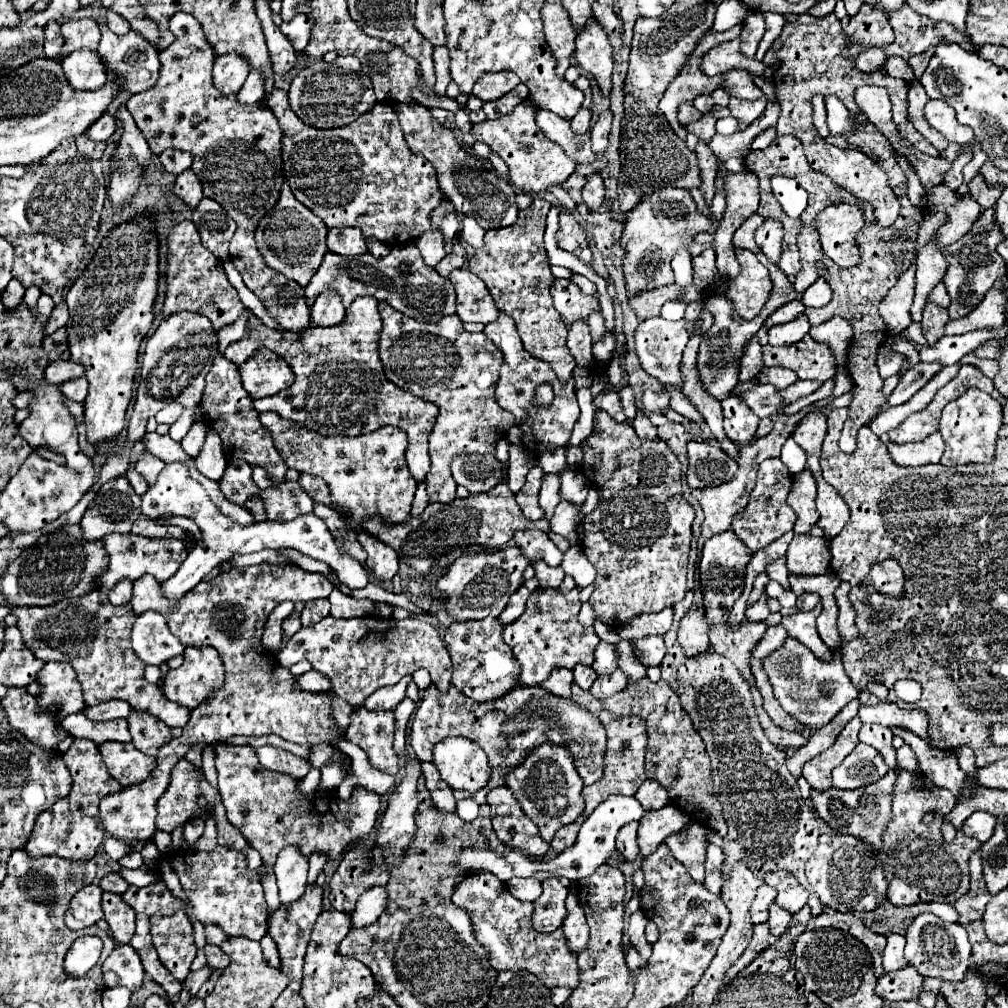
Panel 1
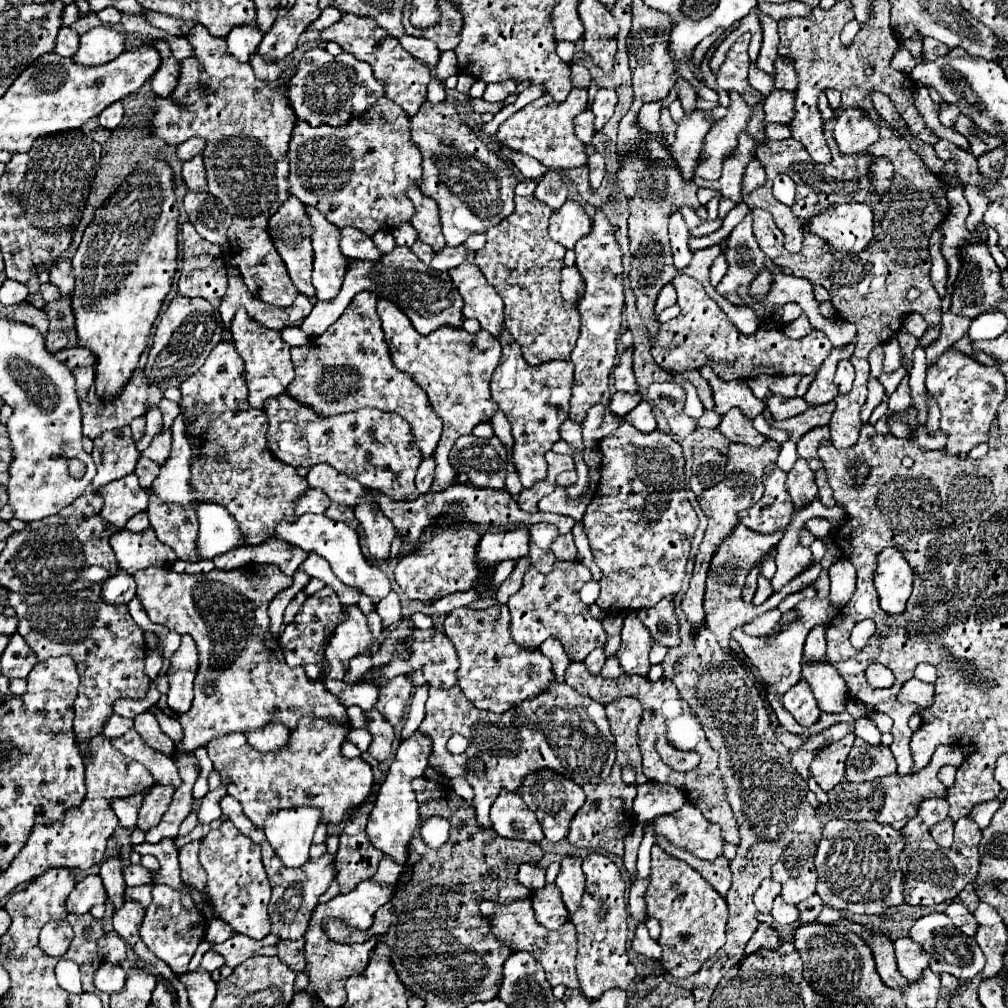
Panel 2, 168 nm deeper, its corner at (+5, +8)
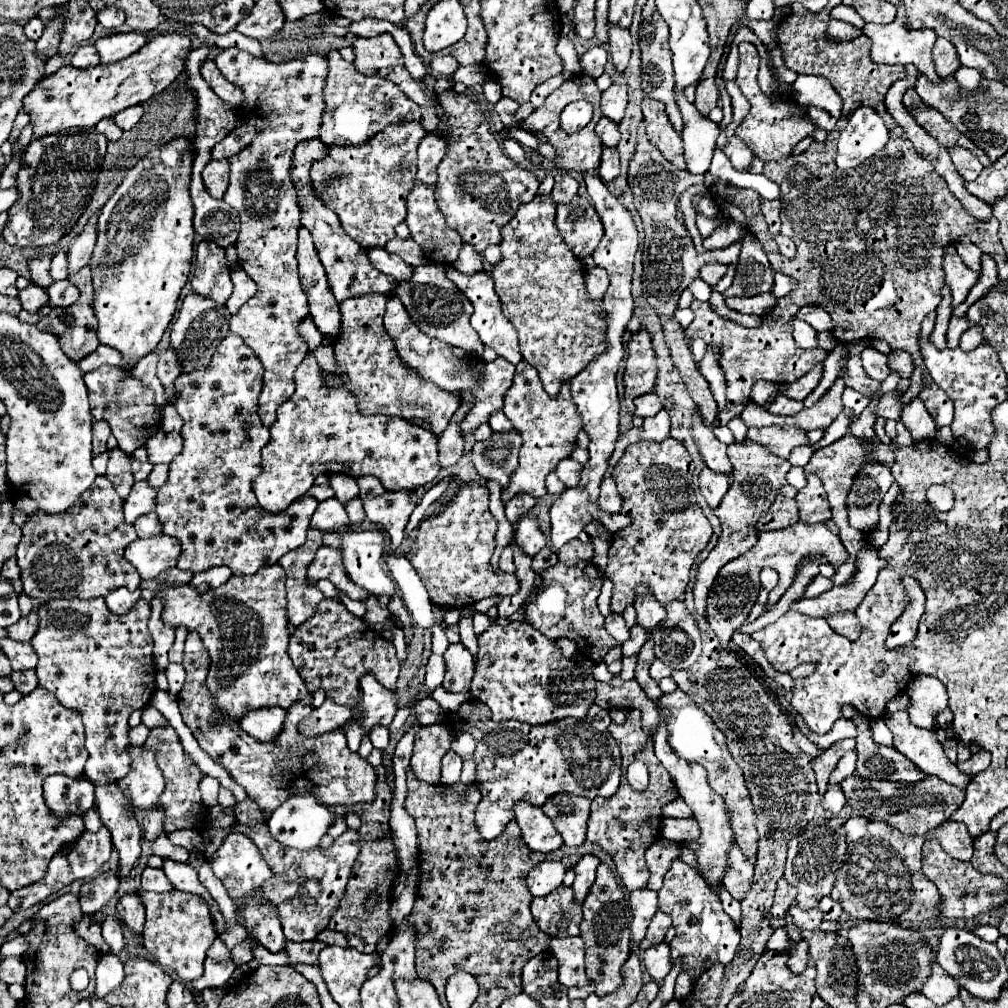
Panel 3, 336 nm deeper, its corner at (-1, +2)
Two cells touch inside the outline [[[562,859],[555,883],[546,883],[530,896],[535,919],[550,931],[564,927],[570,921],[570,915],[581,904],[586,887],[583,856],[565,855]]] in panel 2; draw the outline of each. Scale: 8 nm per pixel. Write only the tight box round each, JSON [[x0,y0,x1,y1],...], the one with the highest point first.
[[555,856,586,915],[530,883,570,931]]

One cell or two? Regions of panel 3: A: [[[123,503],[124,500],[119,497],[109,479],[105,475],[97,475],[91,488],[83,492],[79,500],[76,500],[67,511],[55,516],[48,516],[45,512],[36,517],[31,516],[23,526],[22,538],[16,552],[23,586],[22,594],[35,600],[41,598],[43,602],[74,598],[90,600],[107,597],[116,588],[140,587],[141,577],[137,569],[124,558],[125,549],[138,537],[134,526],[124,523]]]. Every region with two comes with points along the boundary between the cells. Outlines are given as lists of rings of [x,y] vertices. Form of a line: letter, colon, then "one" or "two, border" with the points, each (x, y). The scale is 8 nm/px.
A: one

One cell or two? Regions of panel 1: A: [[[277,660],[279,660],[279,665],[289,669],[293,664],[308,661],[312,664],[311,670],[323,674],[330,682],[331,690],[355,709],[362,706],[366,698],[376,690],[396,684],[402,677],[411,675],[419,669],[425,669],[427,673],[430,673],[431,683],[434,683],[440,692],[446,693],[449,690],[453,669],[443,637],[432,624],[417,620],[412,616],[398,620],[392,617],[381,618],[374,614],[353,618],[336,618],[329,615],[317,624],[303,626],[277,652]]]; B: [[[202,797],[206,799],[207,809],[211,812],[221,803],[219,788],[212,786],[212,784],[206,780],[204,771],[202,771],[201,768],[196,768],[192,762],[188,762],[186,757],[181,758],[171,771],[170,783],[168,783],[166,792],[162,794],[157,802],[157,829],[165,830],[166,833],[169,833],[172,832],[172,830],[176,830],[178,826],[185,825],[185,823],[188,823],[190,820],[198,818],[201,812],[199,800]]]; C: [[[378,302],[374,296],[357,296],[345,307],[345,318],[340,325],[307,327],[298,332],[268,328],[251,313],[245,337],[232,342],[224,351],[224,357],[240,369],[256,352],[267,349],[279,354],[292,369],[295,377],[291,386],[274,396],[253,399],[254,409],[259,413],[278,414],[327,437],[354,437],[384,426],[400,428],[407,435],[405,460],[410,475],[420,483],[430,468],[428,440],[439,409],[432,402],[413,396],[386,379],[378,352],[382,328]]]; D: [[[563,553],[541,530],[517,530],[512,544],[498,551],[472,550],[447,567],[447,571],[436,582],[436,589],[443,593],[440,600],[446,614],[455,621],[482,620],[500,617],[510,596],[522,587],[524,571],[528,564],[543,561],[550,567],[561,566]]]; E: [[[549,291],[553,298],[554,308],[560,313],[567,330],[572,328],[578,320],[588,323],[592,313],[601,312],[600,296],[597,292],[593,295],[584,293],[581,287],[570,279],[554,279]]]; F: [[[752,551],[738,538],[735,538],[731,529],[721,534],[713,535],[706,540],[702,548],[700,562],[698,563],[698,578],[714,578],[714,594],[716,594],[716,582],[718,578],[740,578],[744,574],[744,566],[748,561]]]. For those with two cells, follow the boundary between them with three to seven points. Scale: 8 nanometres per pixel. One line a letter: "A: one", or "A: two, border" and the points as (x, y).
A: one
B: one
C: one
D: two, border (512, 544), (521, 553), (531, 562)
E: one
F: one

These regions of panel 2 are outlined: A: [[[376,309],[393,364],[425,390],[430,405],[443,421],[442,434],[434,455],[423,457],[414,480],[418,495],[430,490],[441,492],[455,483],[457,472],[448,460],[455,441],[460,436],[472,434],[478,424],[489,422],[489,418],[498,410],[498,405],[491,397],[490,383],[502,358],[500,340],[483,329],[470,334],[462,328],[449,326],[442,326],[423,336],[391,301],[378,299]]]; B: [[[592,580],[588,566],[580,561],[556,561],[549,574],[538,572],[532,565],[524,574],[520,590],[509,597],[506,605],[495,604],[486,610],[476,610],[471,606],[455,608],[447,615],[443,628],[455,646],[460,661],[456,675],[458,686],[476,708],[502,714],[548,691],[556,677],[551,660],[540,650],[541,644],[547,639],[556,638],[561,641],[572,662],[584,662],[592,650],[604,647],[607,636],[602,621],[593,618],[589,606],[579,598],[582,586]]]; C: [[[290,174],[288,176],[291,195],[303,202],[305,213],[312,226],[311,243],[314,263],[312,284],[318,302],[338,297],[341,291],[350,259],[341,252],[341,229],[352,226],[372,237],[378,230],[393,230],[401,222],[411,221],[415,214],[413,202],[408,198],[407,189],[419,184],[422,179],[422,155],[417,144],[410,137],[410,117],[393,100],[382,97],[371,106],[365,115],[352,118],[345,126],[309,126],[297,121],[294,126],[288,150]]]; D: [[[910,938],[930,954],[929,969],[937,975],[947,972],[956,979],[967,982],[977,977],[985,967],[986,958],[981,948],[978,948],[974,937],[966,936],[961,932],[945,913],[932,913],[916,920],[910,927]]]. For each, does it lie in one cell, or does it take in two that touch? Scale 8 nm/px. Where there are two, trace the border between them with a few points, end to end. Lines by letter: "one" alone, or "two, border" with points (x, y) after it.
A: two, border (434, 455), (435, 469), (430, 486), (431, 489)
B: two, border (507, 605), (509, 633), (512, 639), (526, 648), (539, 649)
C: two, border (304, 205), (314, 206), (340, 229)
D: one

